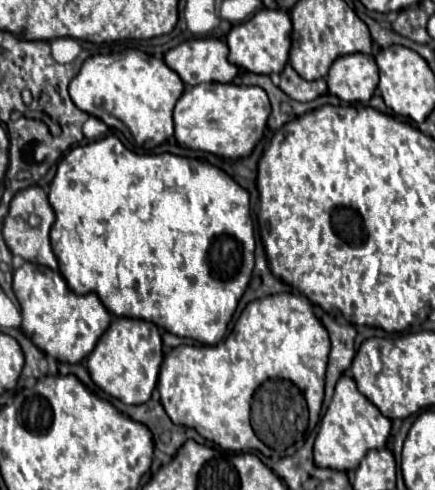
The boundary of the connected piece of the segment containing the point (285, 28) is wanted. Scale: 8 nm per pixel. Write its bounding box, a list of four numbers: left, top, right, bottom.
[228,8,292,74]

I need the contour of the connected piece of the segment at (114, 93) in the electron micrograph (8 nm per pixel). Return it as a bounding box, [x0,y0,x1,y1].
[70,48,184,148]

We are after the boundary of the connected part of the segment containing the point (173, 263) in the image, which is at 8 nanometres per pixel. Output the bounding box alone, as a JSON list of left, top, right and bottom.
[48,134,255,344]

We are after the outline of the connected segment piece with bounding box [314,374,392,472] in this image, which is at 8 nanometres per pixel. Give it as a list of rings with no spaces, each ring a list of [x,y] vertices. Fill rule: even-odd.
[[[342,376],[334,388],[332,402],[322,416],[320,432],[314,442],[314,462],[322,468],[332,470],[354,470],[368,450],[384,448],[390,436],[392,422],[364,396],[358,392],[356,382],[350,376]]]

